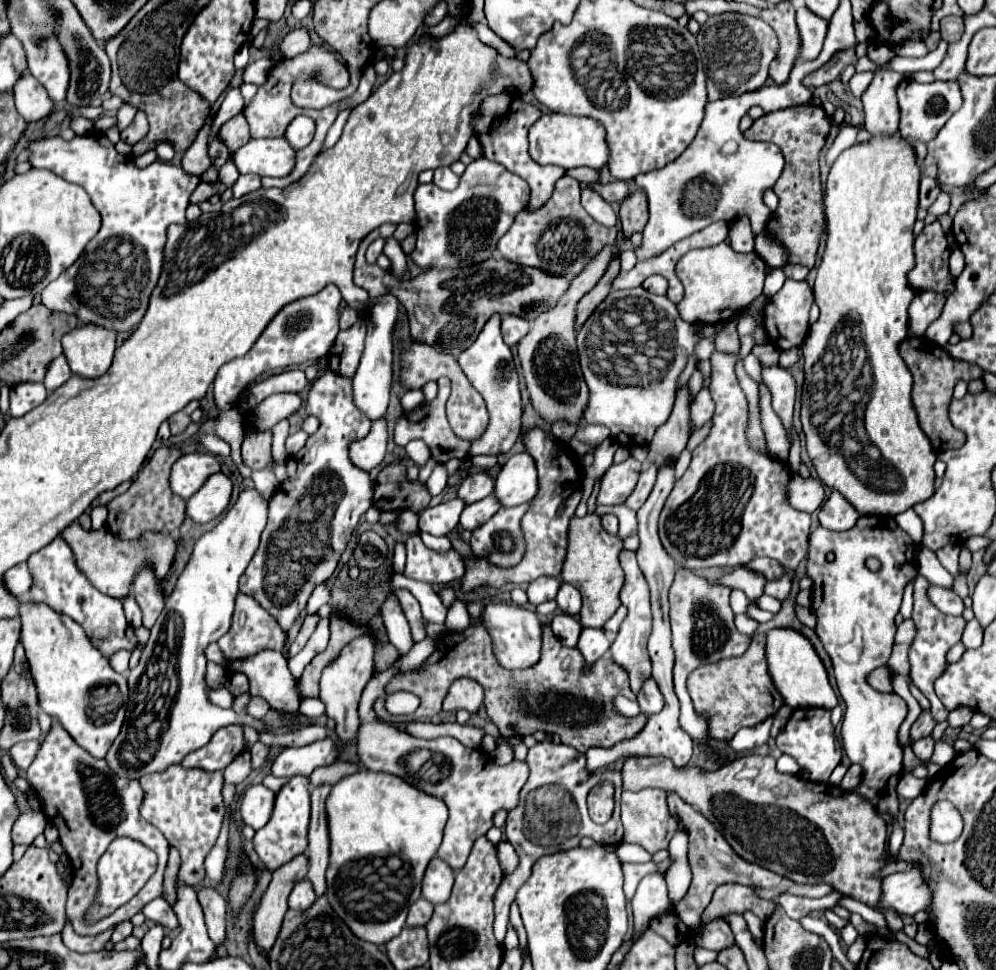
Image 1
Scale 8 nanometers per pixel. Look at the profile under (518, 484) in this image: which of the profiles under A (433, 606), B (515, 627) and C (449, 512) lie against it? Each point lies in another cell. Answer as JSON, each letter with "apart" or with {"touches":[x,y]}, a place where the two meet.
{"A":"apart","B":"apart","C":"apart"}

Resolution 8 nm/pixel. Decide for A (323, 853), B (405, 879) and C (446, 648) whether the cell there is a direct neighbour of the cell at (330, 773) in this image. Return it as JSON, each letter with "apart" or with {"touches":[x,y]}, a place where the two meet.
{"A":{"touches":[323,783]},"B":{"touches":[345,776]},"C":"apart"}

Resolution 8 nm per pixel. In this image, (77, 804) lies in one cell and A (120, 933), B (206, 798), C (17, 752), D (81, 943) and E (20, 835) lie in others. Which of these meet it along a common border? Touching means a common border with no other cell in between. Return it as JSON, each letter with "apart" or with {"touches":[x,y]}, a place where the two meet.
{"A":{"touches":[120,922]},"B":{"touches":[147,821]},"C":{"touches":[35,755]},"D":{"touches":[81,934]},"E":{"touches":[44,814]}}

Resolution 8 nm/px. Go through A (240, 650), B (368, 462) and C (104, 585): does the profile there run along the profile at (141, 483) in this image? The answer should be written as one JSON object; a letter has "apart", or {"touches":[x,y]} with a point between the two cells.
{"A":"apart","B":"apart","C":{"touches":[139,535]}}

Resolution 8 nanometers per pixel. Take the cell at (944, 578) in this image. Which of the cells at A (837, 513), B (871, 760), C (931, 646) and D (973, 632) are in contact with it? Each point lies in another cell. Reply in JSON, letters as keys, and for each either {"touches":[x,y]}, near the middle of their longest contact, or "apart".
{"A":"apart","B":{"touches":[914,561]},"C":{"touches":[925,578]},"D":"apart"}

